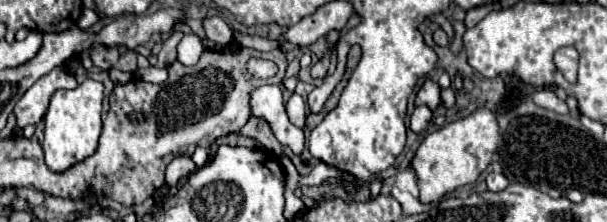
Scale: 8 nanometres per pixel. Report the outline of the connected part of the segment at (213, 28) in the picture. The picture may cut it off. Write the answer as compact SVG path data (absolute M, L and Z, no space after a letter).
M205 17L203 19L203 29L205 29L205 35L207 35L209 41L213 41L221 47L231 43L233 29L221 17Z

